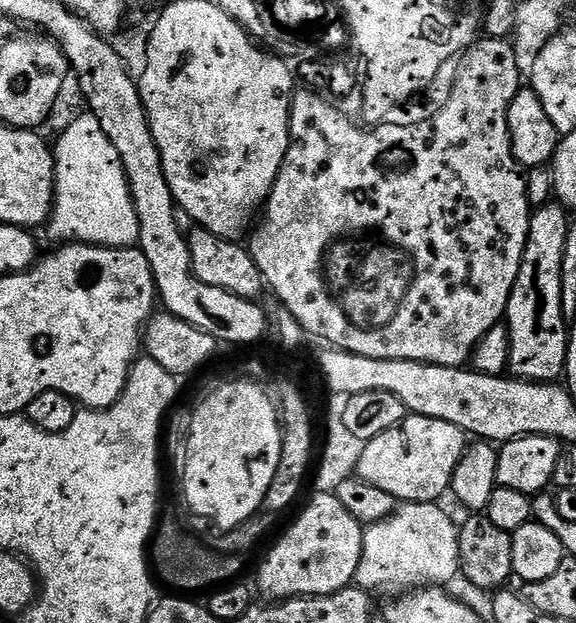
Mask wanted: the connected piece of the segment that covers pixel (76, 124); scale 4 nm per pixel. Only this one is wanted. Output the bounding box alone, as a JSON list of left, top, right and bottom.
[47,114,139,248]

